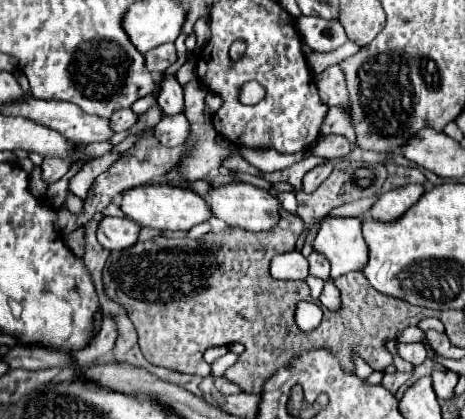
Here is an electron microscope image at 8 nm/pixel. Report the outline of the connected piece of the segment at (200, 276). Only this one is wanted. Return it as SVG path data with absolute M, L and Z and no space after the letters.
M281 213L281 221L273 231L265 233L249 233L243 229L223 229L219 233L207 233L201 239L169 239L169 237L153 237L145 243L135 243L133 247L111 253L105 267L103 267L103 287L105 295L111 301L117 301L123 305L129 313L129 319L133 321L137 333L139 333L139 347L145 355L145 359L153 365L161 365L167 369L175 369L181 373L195 373L202 377L211 373L211 366L205 366L201 370L201 355L207 347L213 345L231 345L231 343L243 343L245 351L239 355L237 363L225 371L225 379L239 385L245 393L261 393L261 385L265 377L269 377L273 371L287 365L293 355L301 355L307 349L327 347L333 349L343 367L353 369L351 363L351 351L357 351L373 369L387 369L393 363L391 353L387 351L385 343L395 339L403 329L417 325L425 317L439 317L439 311L425 309L411 305L403 299L387 297L373 289L363 273L347 273L337 277L337 289L341 291L341 309L329 311L323 307L323 321L321 327L305 333L295 325L295 305L299 301L311 301L309 285L305 281L279 281L271 279L269 263L277 255L279 235L277 229L295 229L295 223L303 223L299 215Z

